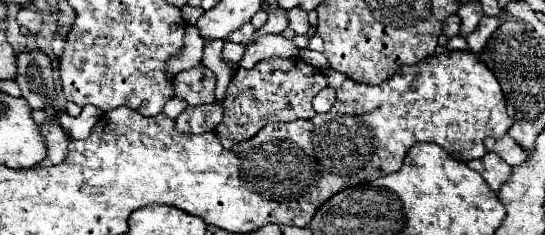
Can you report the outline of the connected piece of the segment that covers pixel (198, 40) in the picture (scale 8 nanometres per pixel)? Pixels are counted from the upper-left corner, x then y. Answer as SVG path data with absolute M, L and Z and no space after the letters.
M187 26L185 30L185 52L181 52L179 58L173 58L169 62L169 72L177 74L183 70L188 70L201 63L201 54L203 54L203 38L199 34L197 26Z

